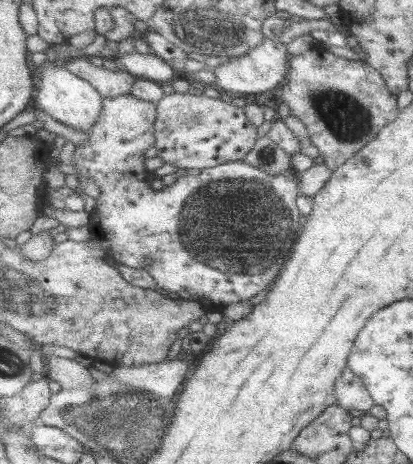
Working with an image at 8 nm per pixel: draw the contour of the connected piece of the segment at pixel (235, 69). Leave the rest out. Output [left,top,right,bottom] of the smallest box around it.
[214,38,291,95]

